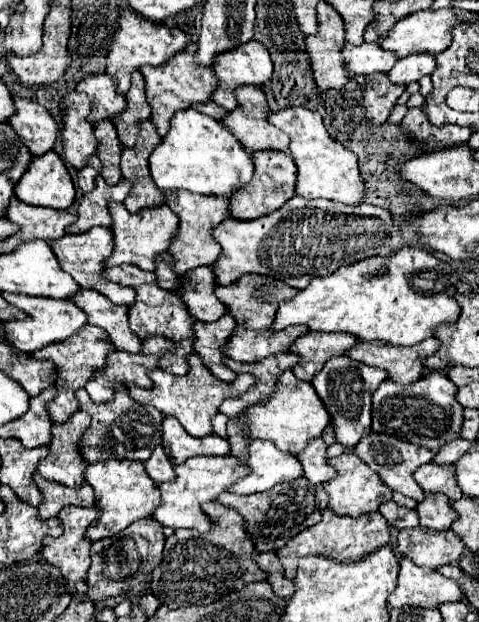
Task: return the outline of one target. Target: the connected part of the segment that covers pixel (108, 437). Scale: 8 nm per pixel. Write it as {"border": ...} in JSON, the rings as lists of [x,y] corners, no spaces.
{"border":[[[118,386],[112,402],[96,404],[90,400],[88,392],[80,388],[76,392],[80,400],[80,410],[88,412],[92,416],[92,424],[82,436],[82,456],[90,462],[108,462],[108,460],[140,460],[146,462],[150,458],[150,452],[154,452],[156,446],[162,444],[162,420],[164,414],[158,412],[158,408],[150,404],[140,404],[130,398],[126,386]]]}

